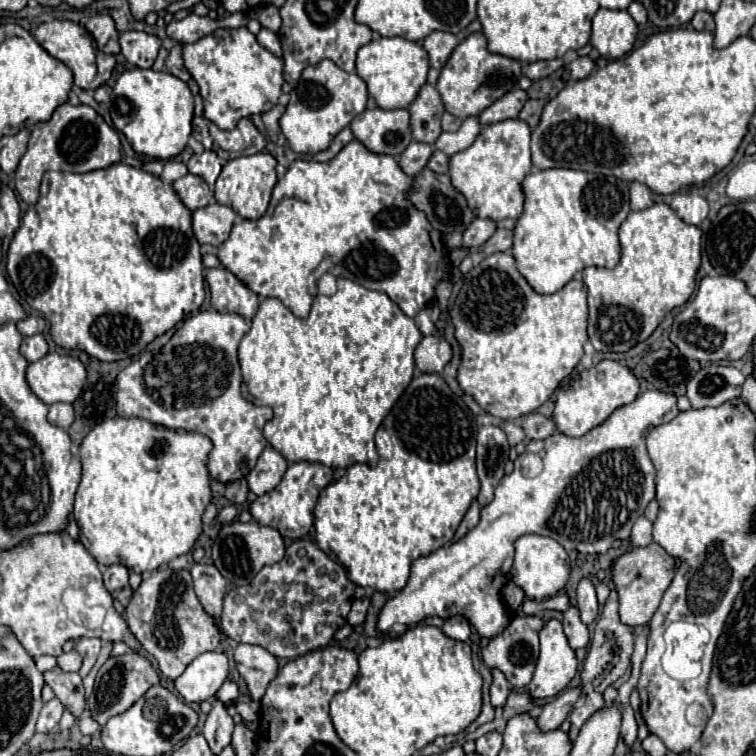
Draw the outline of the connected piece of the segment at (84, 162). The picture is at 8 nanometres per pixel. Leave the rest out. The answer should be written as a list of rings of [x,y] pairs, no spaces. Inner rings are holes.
[[[61,104],[47,122],[39,122],[33,126],[27,152],[23,154],[17,172],[15,172],[15,190],[21,200],[27,204],[36,204],[39,198],[41,176],[47,170],[61,172],[91,172],[99,168],[107,168],[121,160],[121,142],[117,130],[107,126],[105,120],[85,104],[71,106]]]

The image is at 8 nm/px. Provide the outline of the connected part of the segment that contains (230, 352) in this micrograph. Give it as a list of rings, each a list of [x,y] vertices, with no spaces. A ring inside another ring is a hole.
[[[215,310],[189,316],[183,324],[187,324],[181,326],[189,328],[187,332],[177,330],[173,338],[167,342],[167,346],[163,346],[163,350],[159,350],[153,356],[151,352],[145,352],[139,360],[135,360],[117,374],[117,414],[125,418],[143,418],[151,424],[173,430],[183,428],[201,432],[213,442],[211,454],[207,456],[209,476],[223,484],[245,478],[249,470],[255,466],[263,448],[267,446],[267,440],[263,438],[263,426],[267,420],[271,420],[273,414],[269,406],[255,406],[253,402],[241,396],[241,368],[237,362],[237,346],[241,336],[249,330],[249,326],[239,314],[221,314]]]

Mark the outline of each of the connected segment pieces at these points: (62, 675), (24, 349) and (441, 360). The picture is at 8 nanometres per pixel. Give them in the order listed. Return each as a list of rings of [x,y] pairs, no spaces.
[[[59,666],[45,672],[45,682],[53,688],[55,696],[61,700],[65,708],[73,712],[73,716],[81,716],[85,710],[85,698],[83,698],[83,684],[81,676],[77,672],[63,672]]]
[[[41,334],[29,336],[23,344],[21,344],[21,354],[27,358],[27,362],[35,362],[39,358],[43,358],[47,354],[49,346],[45,342],[45,338]]]
[[[423,336],[423,340],[415,348],[415,366],[421,372],[441,374],[451,356],[453,350],[443,336]]]

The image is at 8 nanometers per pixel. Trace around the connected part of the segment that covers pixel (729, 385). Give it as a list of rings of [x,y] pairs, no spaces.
[[[713,364],[701,368],[687,384],[687,398],[693,408],[721,406],[727,400],[739,398],[745,374],[735,366]]]

